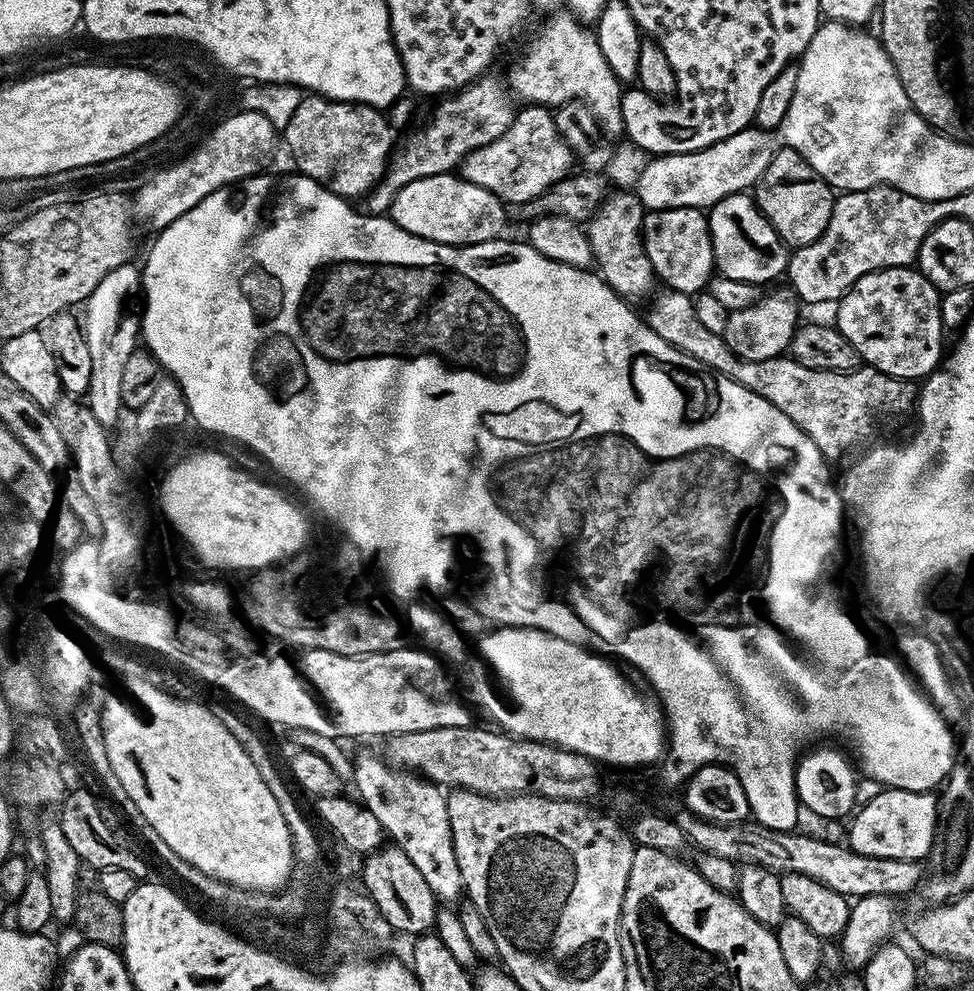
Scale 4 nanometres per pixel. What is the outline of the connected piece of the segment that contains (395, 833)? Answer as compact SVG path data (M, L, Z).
M362 756L356 762L352 776L356 779L359 799L378 818L381 829L393 845L414 862L418 874L426 878L426 886L441 901L461 895L462 881L453 852L452 832L448 822L448 805L440 797L441 789L431 780L408 770L397 770L386 759Z

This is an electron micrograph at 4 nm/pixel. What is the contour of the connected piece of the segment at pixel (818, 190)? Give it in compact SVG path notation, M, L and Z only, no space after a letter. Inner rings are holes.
M787 146L776 149L773 161L754 188L754 199L764 217L771 222L776 232L789 246L812 244L826 230L834 203L832 185L817 174L811 166Z

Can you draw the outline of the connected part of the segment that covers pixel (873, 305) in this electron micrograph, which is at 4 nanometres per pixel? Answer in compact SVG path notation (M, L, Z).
M915 267L883 268L854 282L852 289L835 305L834 326L858 350L861 361L867 367L877 368L882 374L899 380L920 382L941 367L946 352L941 297L941 289L935 288Z

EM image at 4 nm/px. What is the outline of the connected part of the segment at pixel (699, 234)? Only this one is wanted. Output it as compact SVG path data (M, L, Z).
M699 208L662 209L649 211L644 218L644 245L652 263L652 271L665 280L668 288L674 288L690 297L709 287L716 268L716 254L712 249L712 231L708 228L708 217Z

